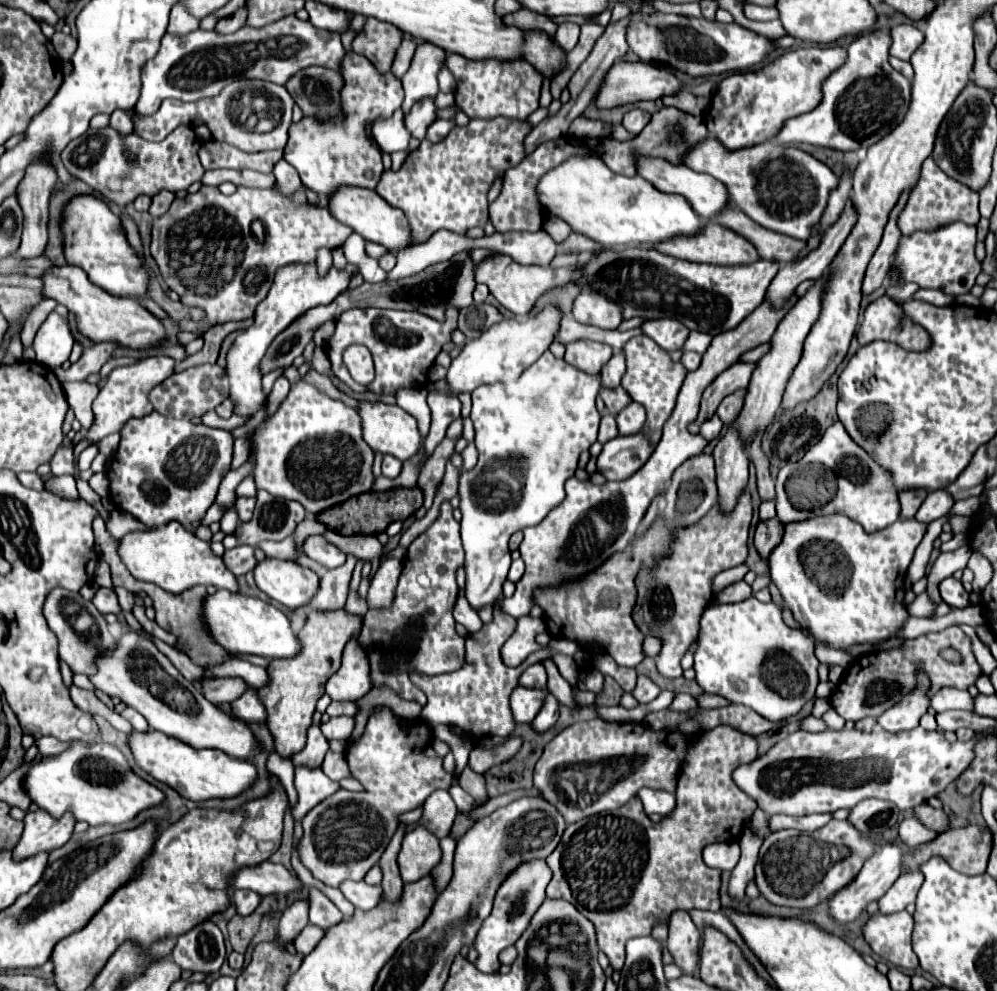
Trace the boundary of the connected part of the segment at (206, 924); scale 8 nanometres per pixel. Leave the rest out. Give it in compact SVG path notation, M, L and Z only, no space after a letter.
M206 918L190 932L178 936L172 956L174 962L180 964L184 970L214 974L220 970L226 958L224 936L220 928L210 918Z

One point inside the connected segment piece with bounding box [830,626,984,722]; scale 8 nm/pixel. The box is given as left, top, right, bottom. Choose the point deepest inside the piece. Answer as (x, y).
(873, 683)

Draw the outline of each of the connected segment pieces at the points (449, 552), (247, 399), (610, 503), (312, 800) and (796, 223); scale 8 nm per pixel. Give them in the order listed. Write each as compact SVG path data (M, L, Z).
M442 502L434 524L408 548L392 604L386 608L372 608L364 614L358 644L368 648L372 688L388 686L400 698L424 706L426 694L410 680L410 674L418 672L424 676L438 676L462 666L464 638L456 634L456 622L452 618L452 608L458 598L456 570L460 566L464 566L460 524L452 516L450 502Z
M294 264L294 266L280 268L276 272L276 278L274 278L274 284L272 284L268 296L258 304L258 308L254 312L252 326L248 326L246 330L240 332L240 336L236 338L236 342L232 344L232 348L226 356L226 374L230 378L230 400L234 402L234 414L238 414L242 418L252 418L256 412L266 408L268 396L264 394L264 388L262 388L260 364L262 364L262 358L264 358L266 350L270 348L272 340L282 330L286 330L290 326L290 322L294 322L298 316L302 316L306 310L320 306L320 304L330 304L338 294L342 294L348 288L348 280L350 280L352 272L356 272L356 266L352 266L352 264L348 264L348 268L344 272L340 272L332 266L324 278L318 276L316 264L310 264L310 266Z
M762 302L762 308L756 308L738 328L730 332L722 332L712 338L712 344L702 356L700 368L688 372L684 378L676 408L668 418L668 422L664 424L662 440L658 442L654 454L638 472L634 472L626 480L618 480L618 482L608 480L604 484L594 484L592 480L582 482L576 476L566 480L566 500L558 508L554 508L554 512L550 512L546 520L542 520L536 526L526 526L522 530L524 540L520 544L520 554L526 564L526 572L518 580L518 588L514 596L500 602L500 610L504 614L510 614L514 618L530 614L530 610L536 606L536 598L534 598L536 588L542 590L558 588L568 582L580 580L582 576L600 568L612 554L624 552L628 548L650 502L656 496L662 496L666 492L666 486L670 484L674 470L680 464L684 464L690 456L700 454L708 444L702 436L688 432L688 426L698 418L698 406L704 388L720 372L724 372L730 364L734 364L742 352L758 346L758 340L768 342L780 318L782 316L770 316L770 312L766 312L766 302Z
M296 768L296 790L298 790L298 806L292 808L294 818L304 818L316 804L332 796L340 790L340 784L334 784L320 768Z
M708 136L704 144L690 152L686 166L724 182L734 206L744 210L754 222L798 240L808 240L820 234L818 228L830 192L838 188L838 176L826 164L794 146L780 146L774 142L730 152Z

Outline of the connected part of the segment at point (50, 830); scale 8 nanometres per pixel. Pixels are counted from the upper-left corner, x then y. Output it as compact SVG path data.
M44 810L28 812L24 818L22 838L12 848L12 858L18 862L40 852L52 852L70 840L72 828L74 820L70 820L70 816L56 820Z

